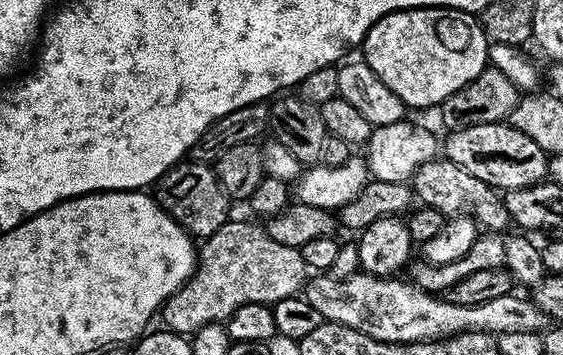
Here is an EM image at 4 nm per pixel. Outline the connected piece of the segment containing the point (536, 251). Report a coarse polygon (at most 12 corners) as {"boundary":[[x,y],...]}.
{"boundary":[[517,231],[482,232],[469,253],[410,278],[445,293],[471,273],[505,268],[518,284],[546,276],[540,248]]}

